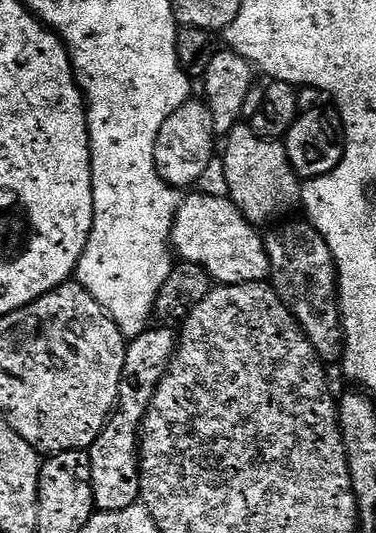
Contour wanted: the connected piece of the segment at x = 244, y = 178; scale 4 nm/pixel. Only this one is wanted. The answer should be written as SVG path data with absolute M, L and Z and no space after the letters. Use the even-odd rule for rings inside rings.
M247 124L232 126L231 131L225 135L225 142L227 147L224 150L222 147L221 158L223 154L223 182L227 185L226 197L231 199L243 218L256 228L263 228L266 222L275 222L278 218L286 219L288 217L286 214L294 206L296 209L301 202L301 179L289 160L286 145L279 140L262 138Z

